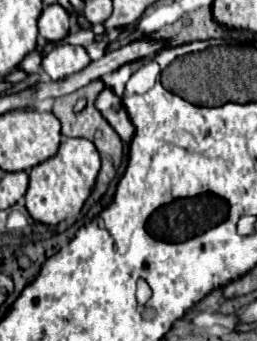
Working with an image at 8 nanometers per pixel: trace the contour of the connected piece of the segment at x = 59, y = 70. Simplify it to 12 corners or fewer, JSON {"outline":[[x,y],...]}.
{"outline":[[54,45],[42,69],[64,79],[90,63],[84,47]]}

